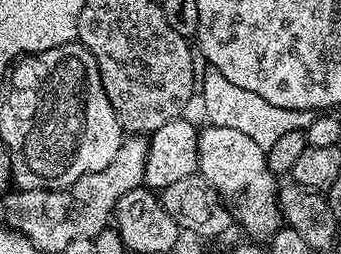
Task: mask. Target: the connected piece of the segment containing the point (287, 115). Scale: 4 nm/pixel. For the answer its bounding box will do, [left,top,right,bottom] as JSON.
[200,66,314,150]

